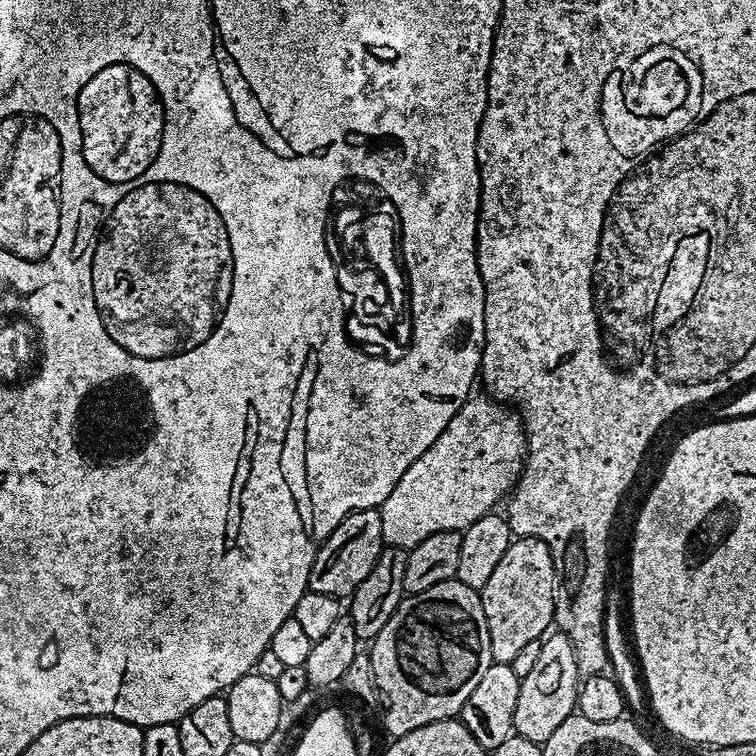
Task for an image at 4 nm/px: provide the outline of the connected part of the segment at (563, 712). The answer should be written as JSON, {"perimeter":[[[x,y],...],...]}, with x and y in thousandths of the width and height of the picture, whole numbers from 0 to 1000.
{"perimeter":[[[745,833],[731,835],[716,851],[712,876],[706,876],[701,892],[689,898],[685,934],[680,934],[681,972],[717,987],[728,971],[733,971],[733,966],[738,966],[738,960],[743,960],[743,955],[763,940],[769,903],[770,896],[754,844]]]}

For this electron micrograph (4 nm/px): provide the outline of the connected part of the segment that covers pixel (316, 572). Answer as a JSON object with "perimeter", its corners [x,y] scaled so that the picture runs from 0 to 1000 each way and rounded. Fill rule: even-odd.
{"perimeter":[[[485,672],[478,677],[464,677],[460,684],[426,717],[421,733],[415,738],[415,749],[410,749],[407,782],[421,786],[437,786],[446,791],[464,790],[471,778],[495,754],[495,743],[500,743],[511,721],[505,712],[505,685],[501,676]]]}

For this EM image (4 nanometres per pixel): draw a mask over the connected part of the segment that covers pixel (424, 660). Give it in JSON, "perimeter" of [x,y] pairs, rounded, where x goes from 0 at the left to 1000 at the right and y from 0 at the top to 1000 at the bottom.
{"perimeter":[[[606,766],[579,770],[569,780],[536,787],[529,800],[516,812],[516,823],[491,848],[492,892],[501,919],[508,926],[508,963],[515,975],[536,974],[553,960],[569,955],[607,948],[616,923],[632,907],[638,892],[653,877],[648,860],[648,833],[643,828],[643,812],[638,807],[635,784]]]}

